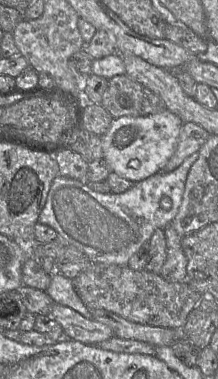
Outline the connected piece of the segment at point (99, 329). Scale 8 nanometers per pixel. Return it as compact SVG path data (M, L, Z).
M58 303L53 304L48 315L62 327L63 338L79 341L86 345L98 345L114 336L108 325L92 318L85 318L75 310Z

